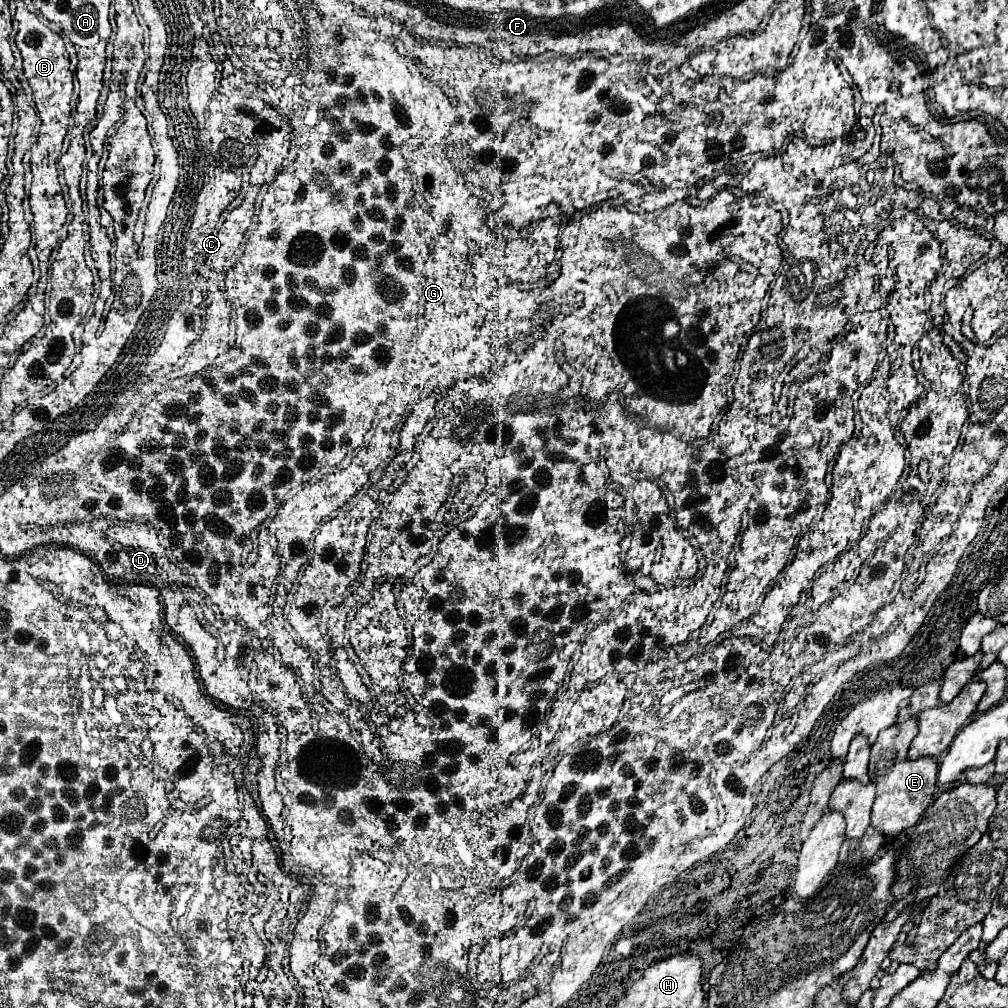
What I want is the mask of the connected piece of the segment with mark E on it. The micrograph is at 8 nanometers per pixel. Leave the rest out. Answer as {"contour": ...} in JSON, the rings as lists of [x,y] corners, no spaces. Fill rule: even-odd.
{"contour":[[[910,718],[902,724],[894,724],[882,730],[872,744],[870,754],[870,780],[876,784],[876,800],[872,806],[872,826],[884,836],[898,836],[902,830],[914,826],[926,808],[932,804],[936,794],[938,764],[934,758],[908,760],[908,748],[918,734],[918,720]]]}

